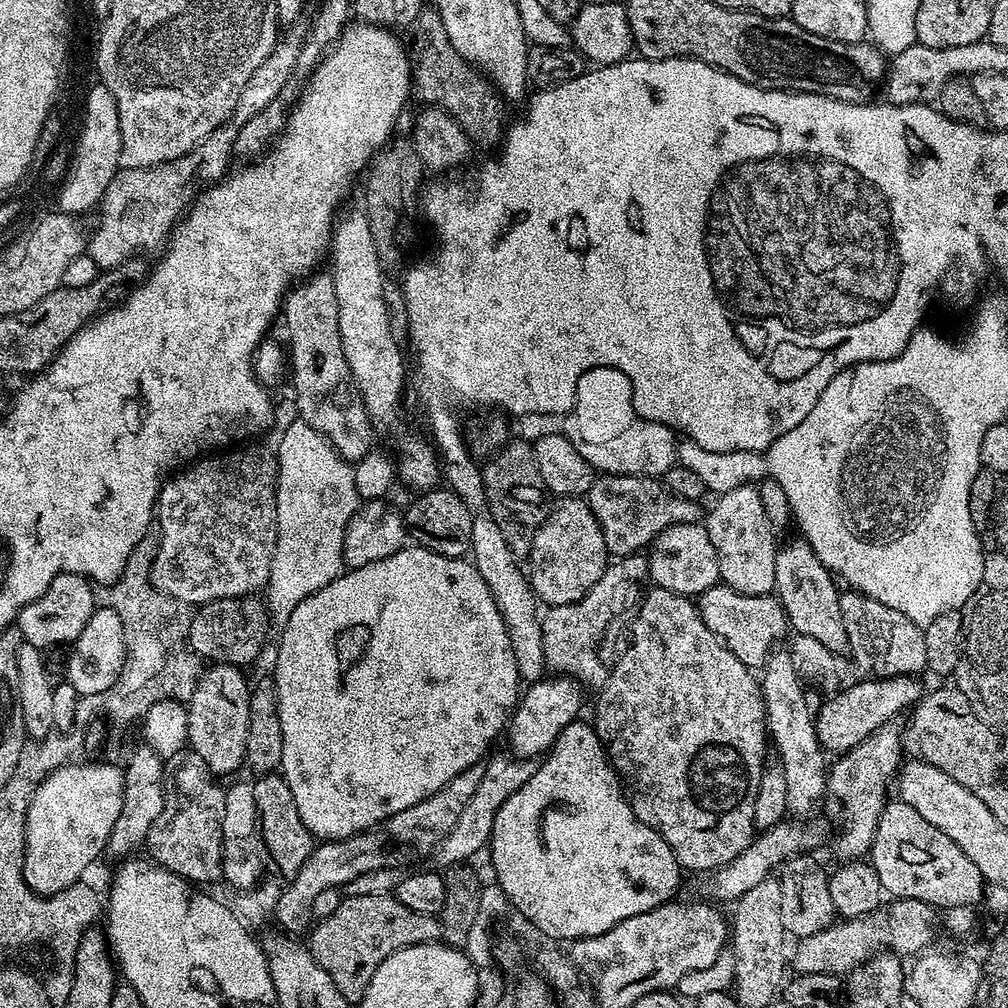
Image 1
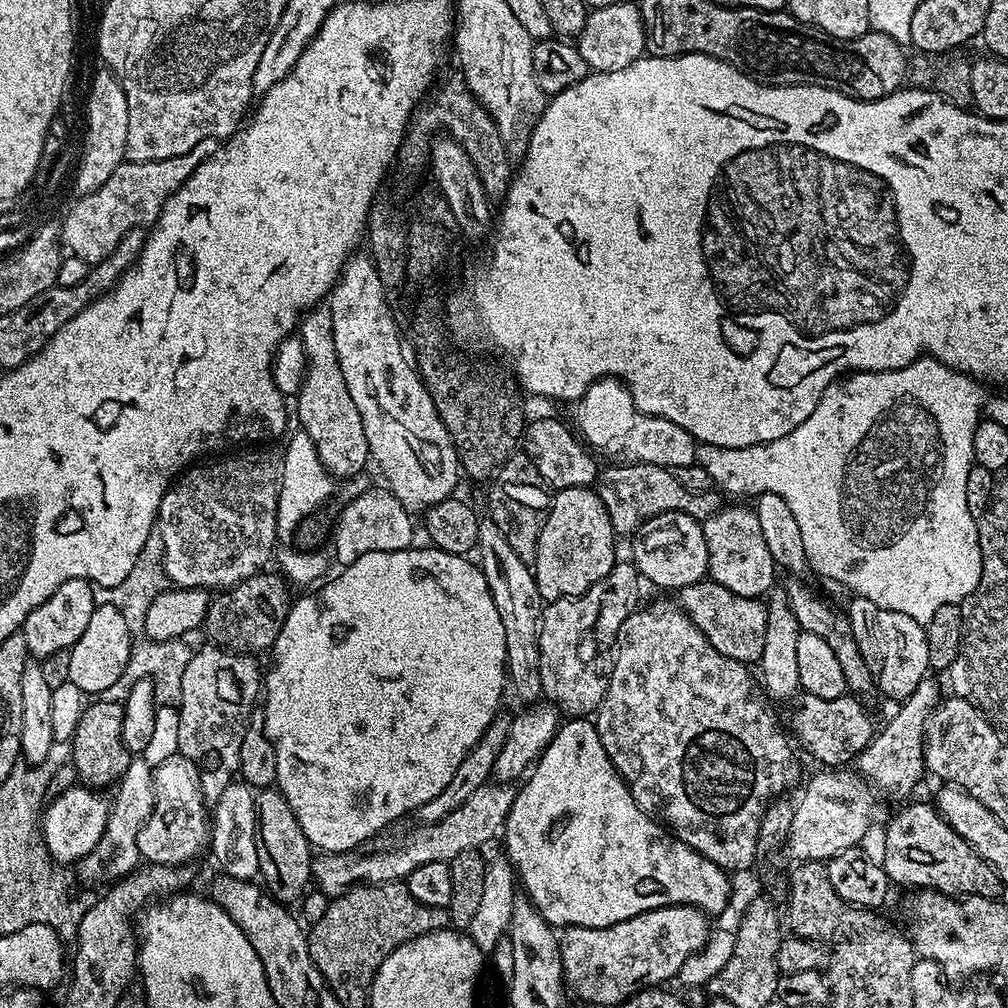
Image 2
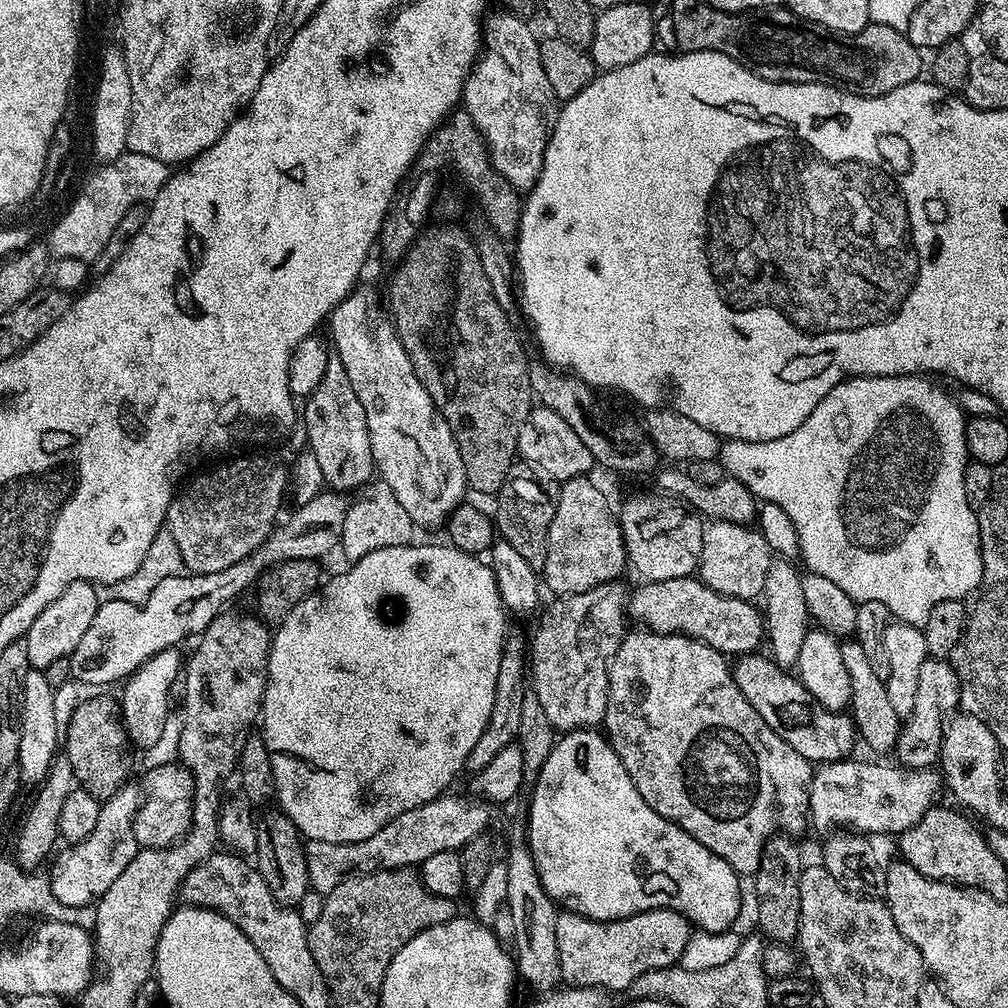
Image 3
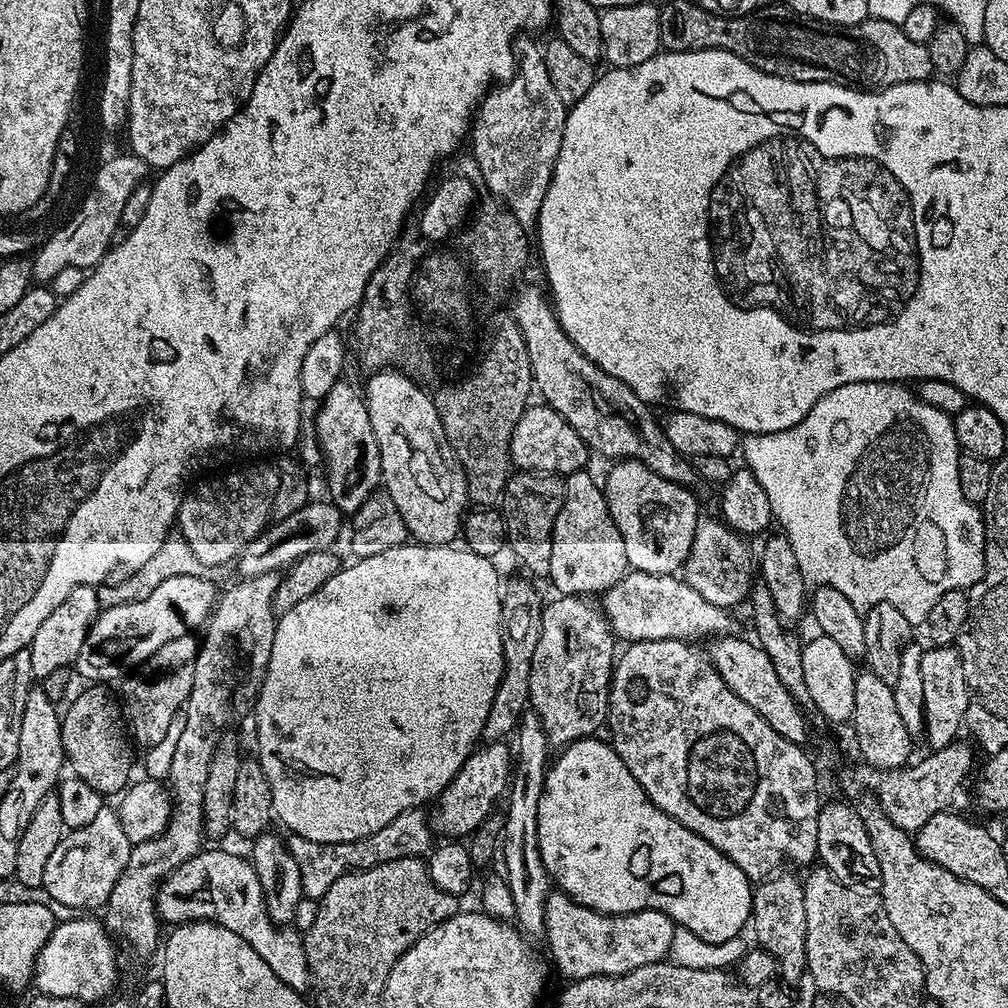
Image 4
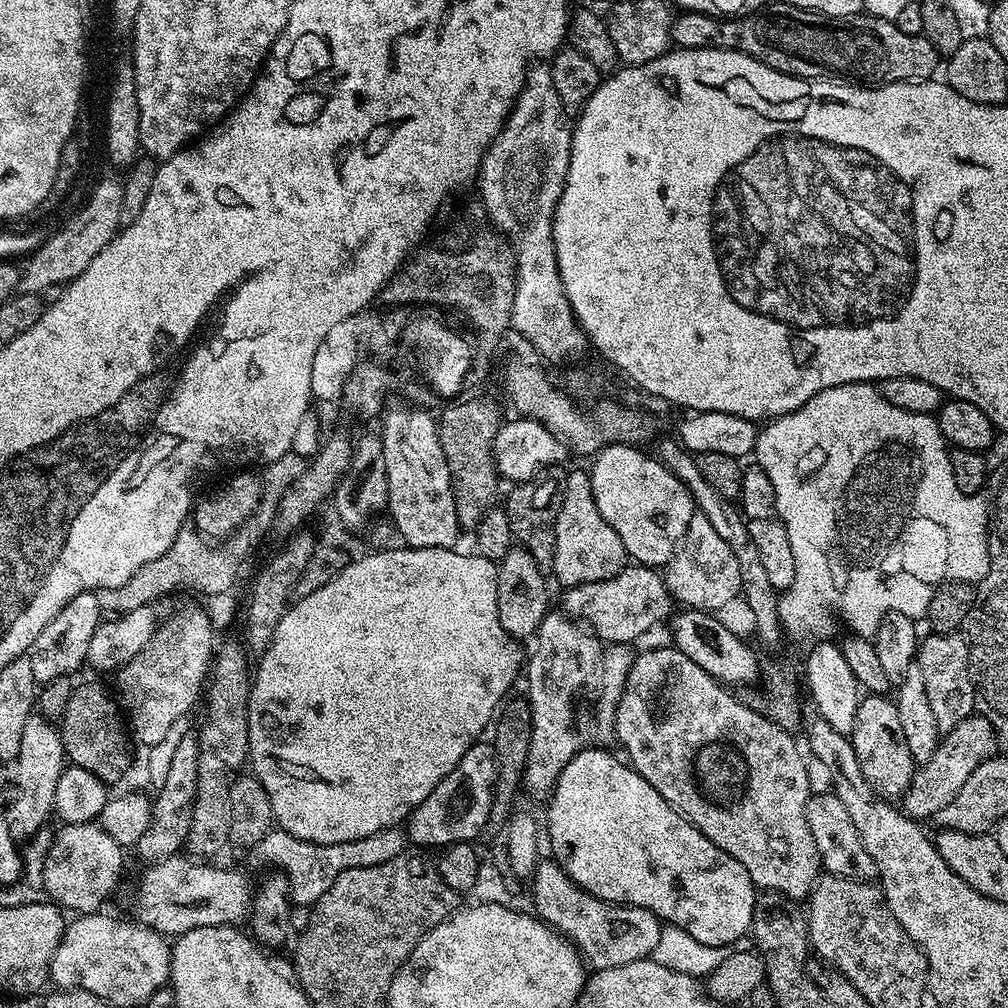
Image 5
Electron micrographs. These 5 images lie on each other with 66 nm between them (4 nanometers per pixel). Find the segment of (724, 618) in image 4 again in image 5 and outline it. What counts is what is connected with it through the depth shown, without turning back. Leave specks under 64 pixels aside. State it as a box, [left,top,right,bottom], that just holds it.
[562,563,674,646]

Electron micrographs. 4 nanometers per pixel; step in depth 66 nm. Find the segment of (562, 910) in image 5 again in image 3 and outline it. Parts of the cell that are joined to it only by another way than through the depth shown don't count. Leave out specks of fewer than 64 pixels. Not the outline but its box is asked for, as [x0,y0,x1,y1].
[556,908,690,994]

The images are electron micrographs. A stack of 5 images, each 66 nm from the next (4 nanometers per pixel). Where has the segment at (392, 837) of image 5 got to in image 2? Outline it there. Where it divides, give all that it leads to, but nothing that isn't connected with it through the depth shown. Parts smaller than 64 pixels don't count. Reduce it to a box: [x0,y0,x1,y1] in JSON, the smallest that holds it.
[312,782,518,898]

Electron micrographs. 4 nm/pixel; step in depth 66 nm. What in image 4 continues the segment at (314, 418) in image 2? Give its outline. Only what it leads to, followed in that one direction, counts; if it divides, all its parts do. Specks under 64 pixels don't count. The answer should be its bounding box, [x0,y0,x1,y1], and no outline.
[316,378,382,514]

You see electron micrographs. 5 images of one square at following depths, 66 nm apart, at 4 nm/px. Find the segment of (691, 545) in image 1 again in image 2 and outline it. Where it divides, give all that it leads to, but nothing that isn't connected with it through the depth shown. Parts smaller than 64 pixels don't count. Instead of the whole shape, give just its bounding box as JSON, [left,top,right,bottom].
[630,512,708,590]

